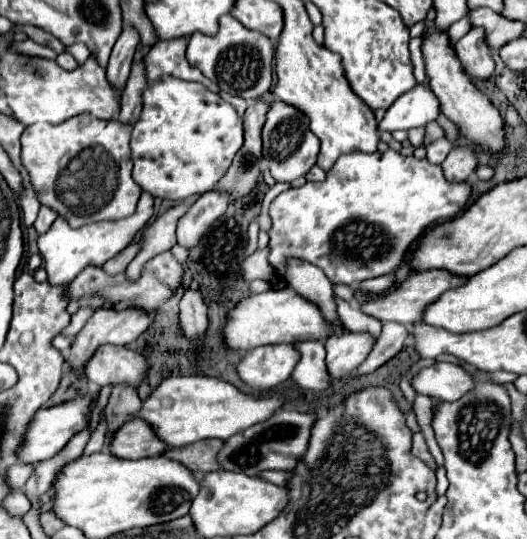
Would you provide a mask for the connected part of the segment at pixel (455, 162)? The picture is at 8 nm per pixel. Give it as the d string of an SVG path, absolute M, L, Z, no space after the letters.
M454 147L442 163L444 177L454 183L462 183L476 169L476 153L470 147Z

